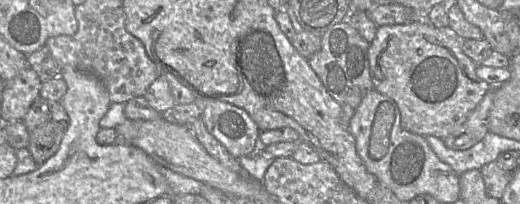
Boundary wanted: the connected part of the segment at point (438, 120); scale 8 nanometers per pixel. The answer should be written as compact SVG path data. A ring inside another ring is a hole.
M427 19L377 27L368 59L374 89L397 104L402 128L421 136L447 137L492 89L476 74L477 64L464 54L462 39L449 26L437 28Z

